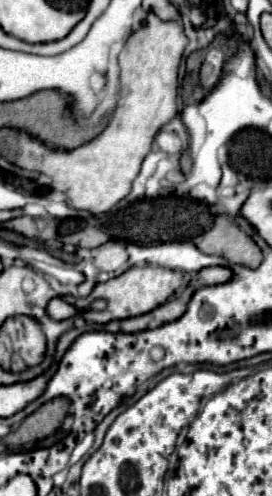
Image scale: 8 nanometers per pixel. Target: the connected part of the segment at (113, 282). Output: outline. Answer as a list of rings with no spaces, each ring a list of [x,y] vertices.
[[[158,265],[152,267],[132,267],[128,271],[124,271],[120,277],[110,279],[108,283],[98,283],[94,287],[94,293],[84,299],[82,303],[76,305],[90,305],[94,299],[106,299],[108,301],[108,321],[112,319],[130,319],[136,315],[144,315],[152,309],[156,309],[158,305],[162,305],[180,285],[182,285],[182,271],[172,271],[172,269],[164,269]]]

